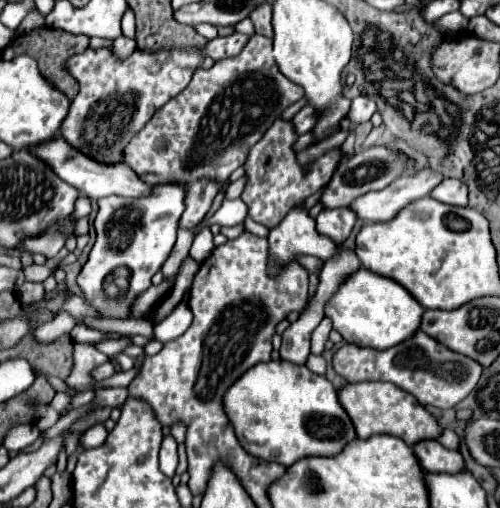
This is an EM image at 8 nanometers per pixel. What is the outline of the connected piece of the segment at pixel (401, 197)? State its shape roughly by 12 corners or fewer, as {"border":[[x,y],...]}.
{"border":[[433,168],[359,196],[365,222],[393,220],[405,204],[429,196],[445,176]]}

